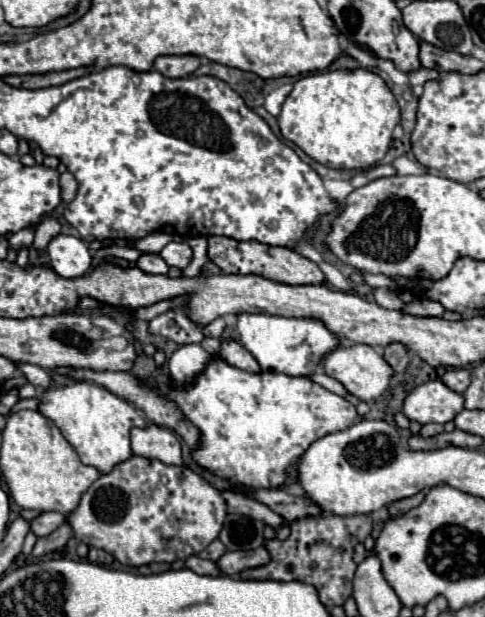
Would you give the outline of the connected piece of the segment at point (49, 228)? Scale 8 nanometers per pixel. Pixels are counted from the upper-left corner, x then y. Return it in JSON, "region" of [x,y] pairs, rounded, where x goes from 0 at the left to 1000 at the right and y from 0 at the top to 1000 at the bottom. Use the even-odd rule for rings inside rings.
{"region":[[[99,350],[99,353],[91,353],[78,366],[74,366],[74,386],[70,386],[70,399],[78,402],[78,405],[87,405],[87,402],[95,402],[99,399],[99,392],[115,382],[115,379],[124,379],[124,373],[128,373],[128,363],[120,360],[120,353],[111,353],[111,350]]]}

